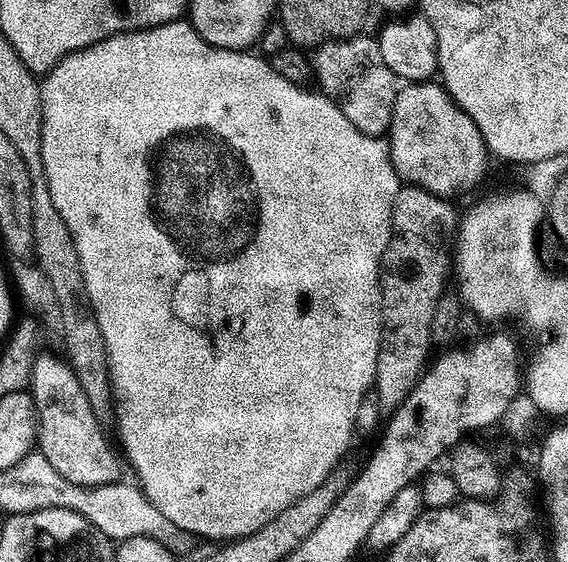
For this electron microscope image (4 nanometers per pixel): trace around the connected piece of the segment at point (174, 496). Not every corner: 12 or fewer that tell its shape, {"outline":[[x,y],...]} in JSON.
{"outline":[[183,19],[40,84],[150,503],[254,534],[376,382],[387,139]]}

